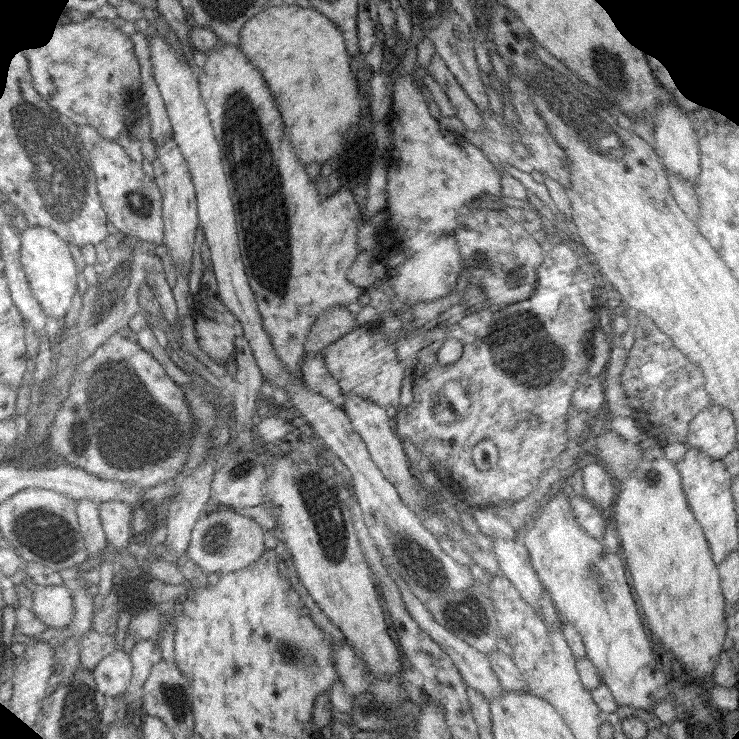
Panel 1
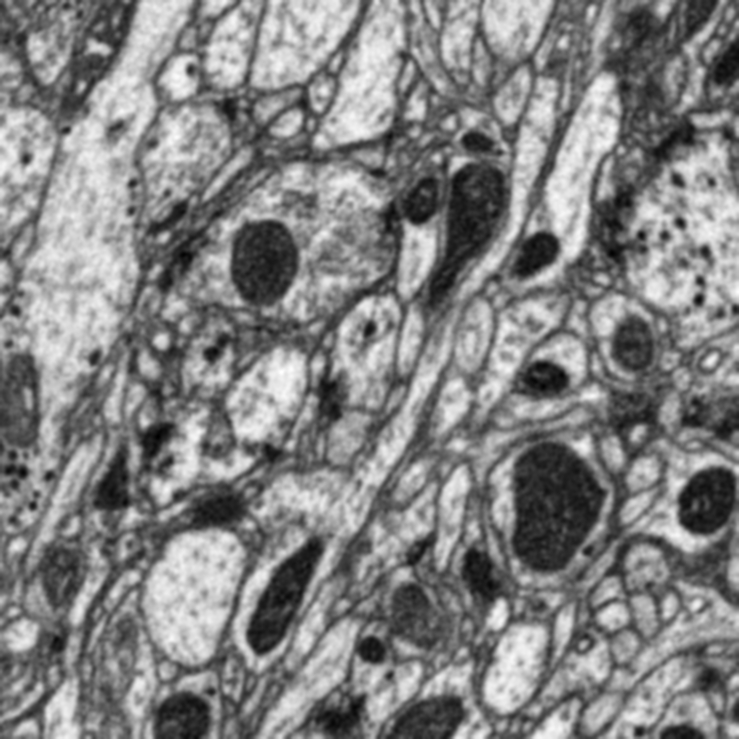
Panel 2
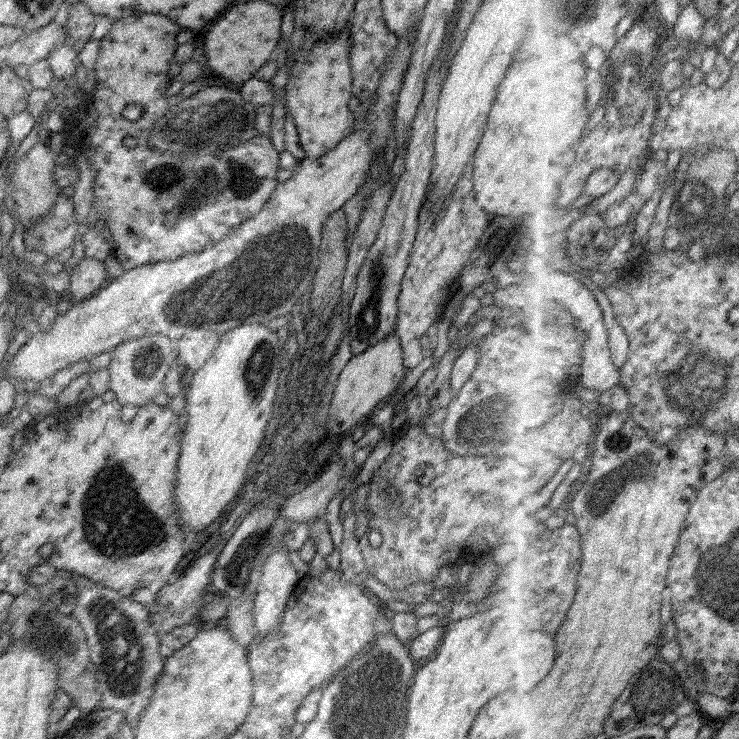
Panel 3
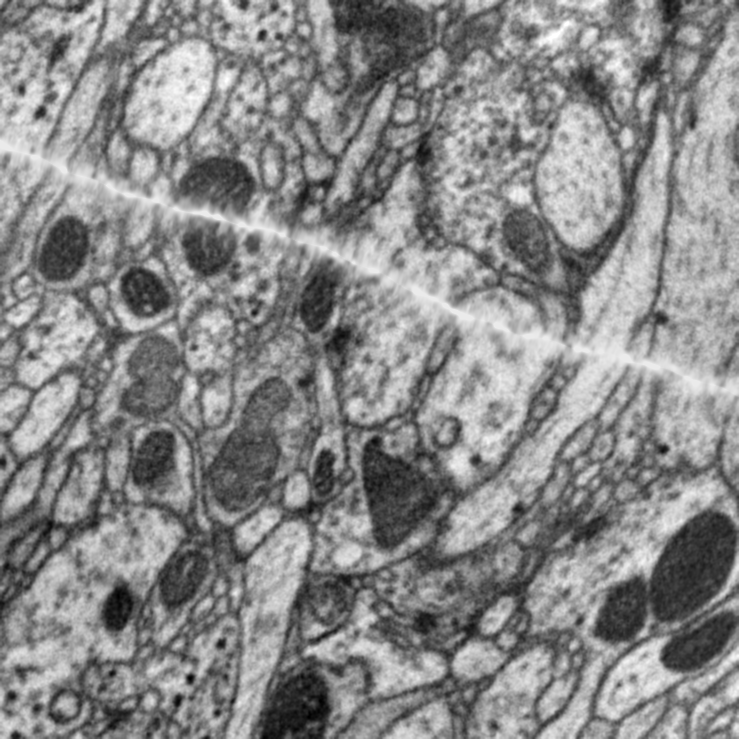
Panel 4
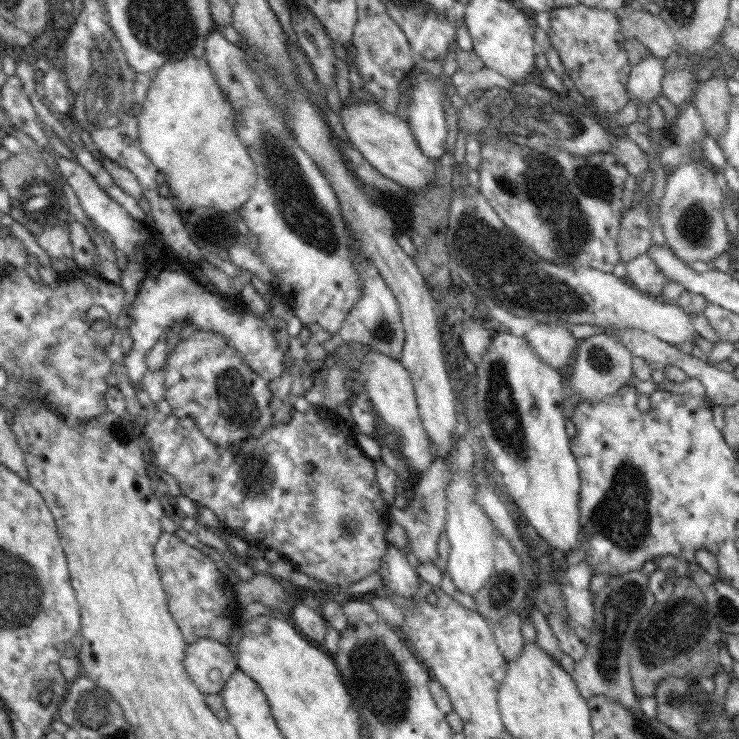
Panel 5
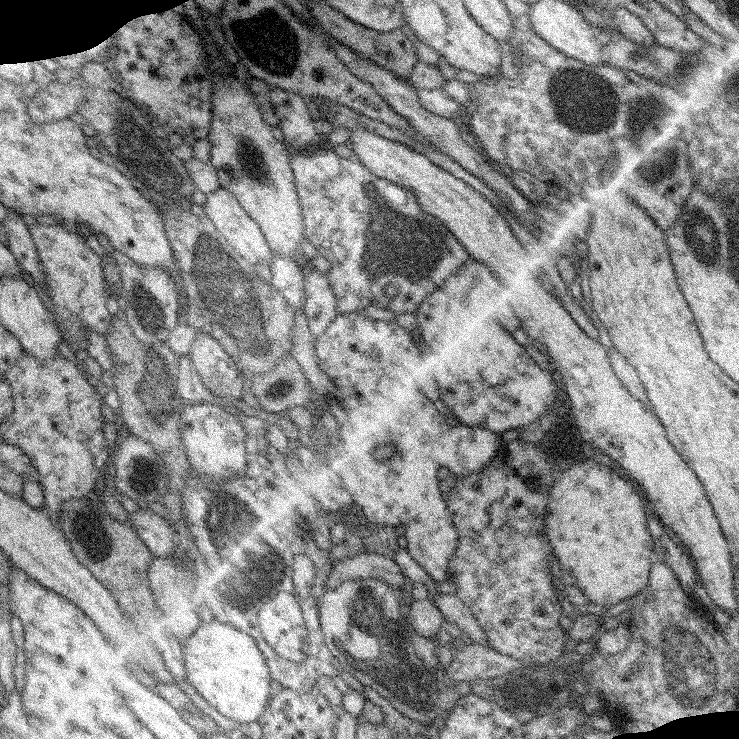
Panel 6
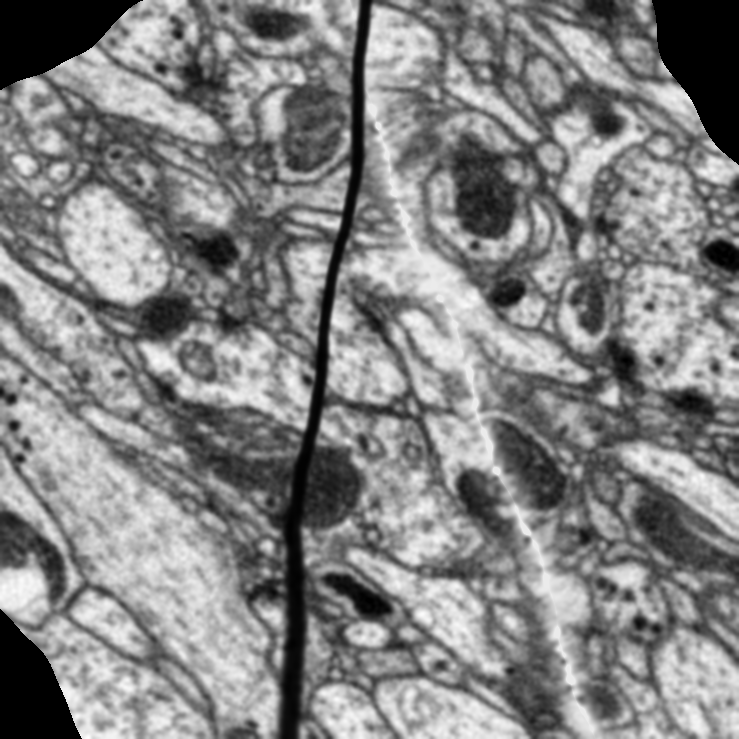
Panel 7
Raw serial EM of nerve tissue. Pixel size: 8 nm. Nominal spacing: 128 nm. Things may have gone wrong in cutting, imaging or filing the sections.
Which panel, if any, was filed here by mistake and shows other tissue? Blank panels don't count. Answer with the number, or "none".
none

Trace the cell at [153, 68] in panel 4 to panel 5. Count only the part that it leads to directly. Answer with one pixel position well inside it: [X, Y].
[500, 35]

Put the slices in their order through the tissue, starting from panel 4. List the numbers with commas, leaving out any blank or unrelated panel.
4, 6, 7, 2, 1, 5, 3

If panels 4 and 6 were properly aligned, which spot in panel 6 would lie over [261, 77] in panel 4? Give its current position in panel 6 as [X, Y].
[302, 659]

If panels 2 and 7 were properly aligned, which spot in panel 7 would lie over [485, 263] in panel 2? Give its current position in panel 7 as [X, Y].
[493, 407]

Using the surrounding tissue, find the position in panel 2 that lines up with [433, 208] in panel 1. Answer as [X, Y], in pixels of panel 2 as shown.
[223, 429]

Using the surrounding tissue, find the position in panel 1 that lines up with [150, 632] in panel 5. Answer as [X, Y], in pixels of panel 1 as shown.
[724, 373]

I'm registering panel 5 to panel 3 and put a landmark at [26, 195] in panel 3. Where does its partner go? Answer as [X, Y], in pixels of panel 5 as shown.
[701, 196]

